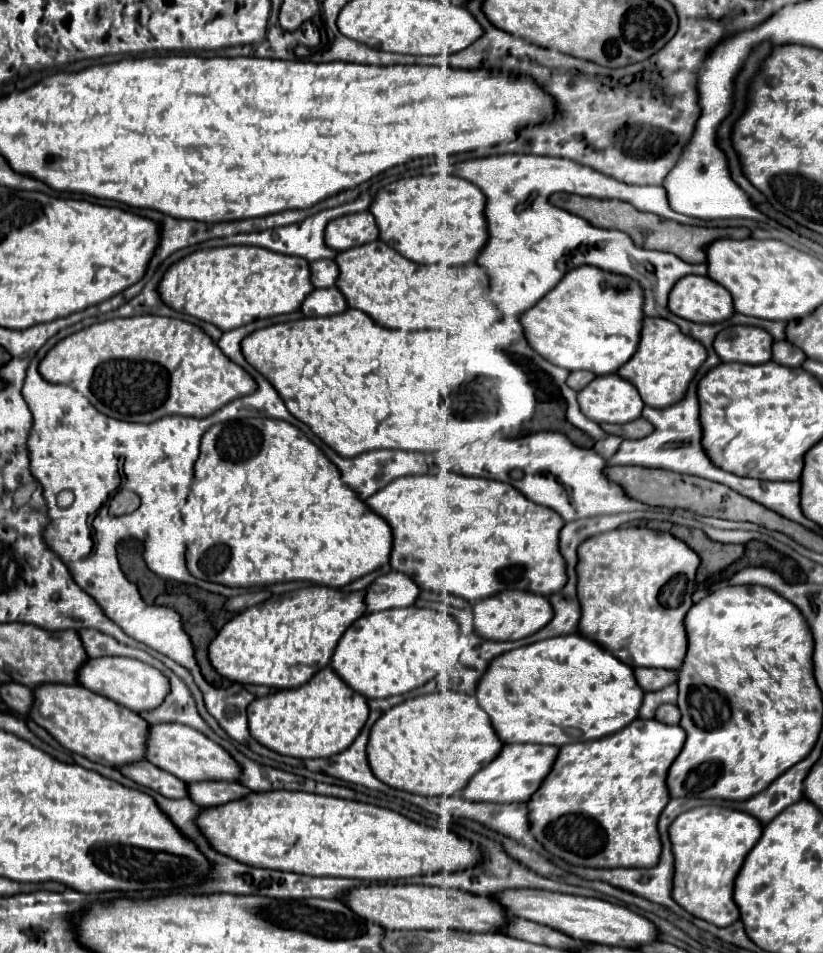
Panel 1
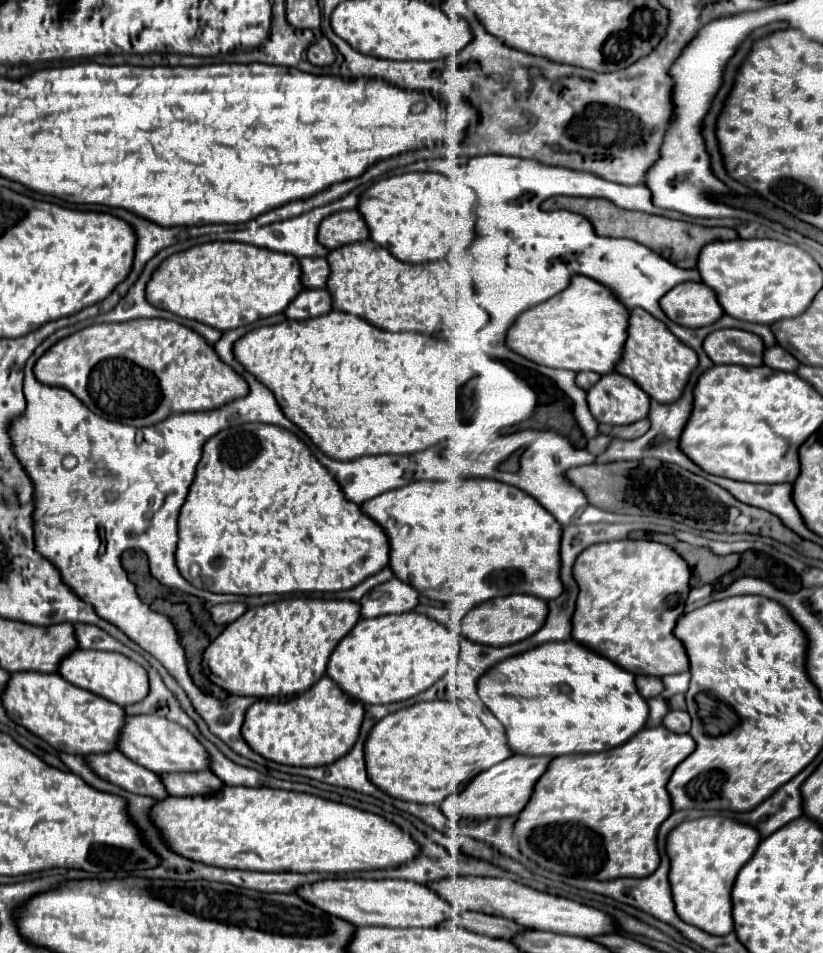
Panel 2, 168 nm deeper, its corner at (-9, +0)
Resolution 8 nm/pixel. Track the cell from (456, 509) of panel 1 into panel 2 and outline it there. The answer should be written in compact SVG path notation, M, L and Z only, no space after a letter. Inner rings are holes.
M459 478L459 480L447 480L447 482L429 482L429 480L421 480L421 482L411 482L403 488L397 490L389 490L381 496L375 496L367 502L361 504L361 510L365 516L373 518L373 522L377 522L387 538L389 538L389 566L393 570L393 574L401 580L401 582L409 582L421 596L437 600L437 602L445 602L449 606L461 606L461 608L473 608L479 602L487 602L491 598L497 596L507 596L507 594L531 594L543 600L553 600L563 592L563 584L559 580L559 538L561 538L561 524L555 522L555 518L551 518L551 514L547 514L547 510L543 510L543 506L539 506L539 502L535 502L535 498L531 498L527 492L505 484L505 482L497 482L497 480L479 480L479 478Z

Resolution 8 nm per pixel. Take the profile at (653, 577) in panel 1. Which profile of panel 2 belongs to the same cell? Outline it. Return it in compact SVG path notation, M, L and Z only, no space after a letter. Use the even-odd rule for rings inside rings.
M649 540L593 544L573 566L579 586L573 640L631 674L669 676L689 670L683 644L673 636L689 594L689 566L669 546Z

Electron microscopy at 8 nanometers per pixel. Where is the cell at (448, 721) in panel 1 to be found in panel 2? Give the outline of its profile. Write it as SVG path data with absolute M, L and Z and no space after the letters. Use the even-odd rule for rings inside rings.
M447 700L419 702L411 708L385 716L371 728L365 742L365 766L371 782L375 782L375 786L379 786L379 790L389 794L391 798L417 804L441 804L447 796L461 792L467 782L471 782L479 772L509 758L511 754L513 752L507 746L503 726L499 726L499 722L487 708L471 702Z

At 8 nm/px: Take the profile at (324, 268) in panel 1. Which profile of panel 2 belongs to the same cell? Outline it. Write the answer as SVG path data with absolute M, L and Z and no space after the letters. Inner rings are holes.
M301 258L301 282L305 288L325 288L329 264L325 258Z

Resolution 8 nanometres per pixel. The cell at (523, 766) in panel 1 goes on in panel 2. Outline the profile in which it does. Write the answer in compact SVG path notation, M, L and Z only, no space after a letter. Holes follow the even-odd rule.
M513 754L511 758L491 766L491 770L485 770L483 774L479 774L479 778L475 778L475 782L471 782L471 786L467 786L467 790L463 790L463 794L455 794L455 796L443 800L443 804L439 808L453 822L463 820L463 818L517 816L519 810L523 810L523 806L527 804L535 782L541 778L541 774L545 772L549 762L551 762L549 756Z

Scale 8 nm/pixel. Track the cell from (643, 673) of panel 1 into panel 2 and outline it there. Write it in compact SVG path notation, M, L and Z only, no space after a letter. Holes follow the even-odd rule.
M637 676L635 686L645 700L651 700L653 696L659 696L663 692L661 678L657 678L657 676Z

